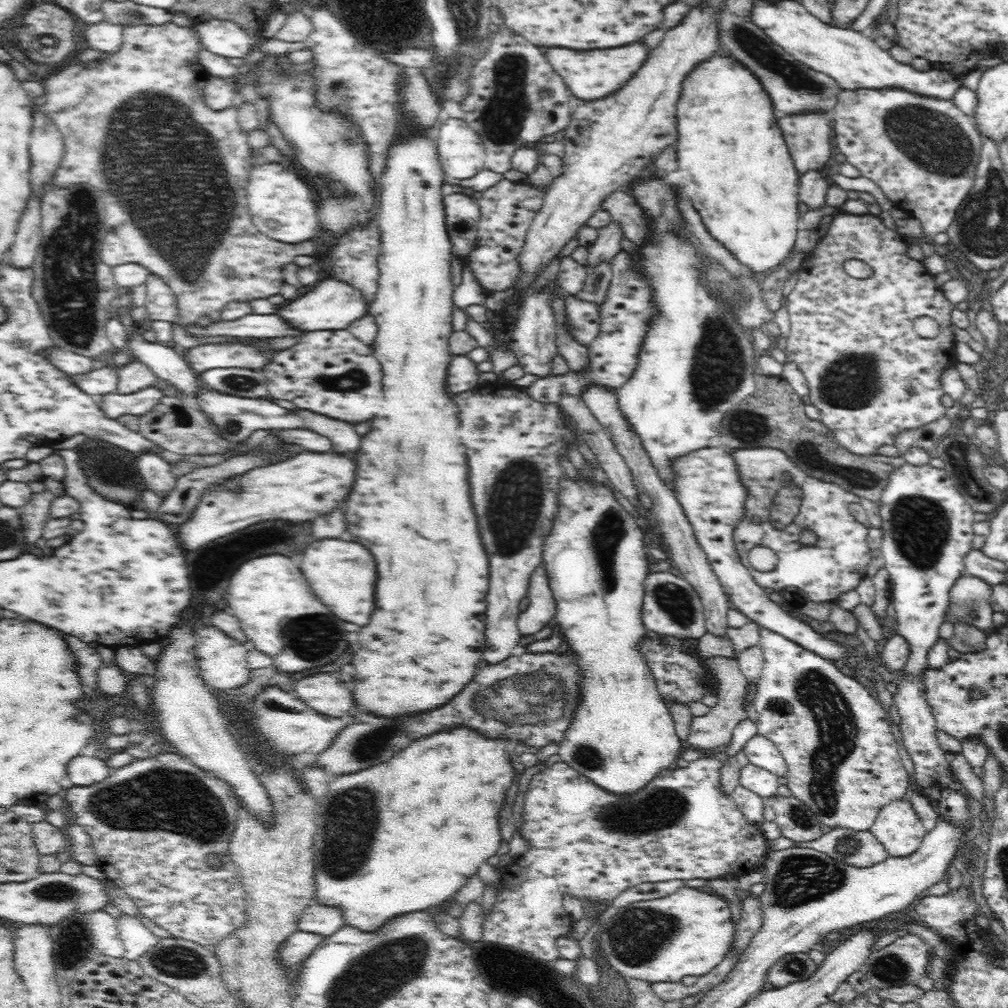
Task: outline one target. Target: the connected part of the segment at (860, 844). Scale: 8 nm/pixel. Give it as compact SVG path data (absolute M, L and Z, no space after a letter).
M838 827L800 846L823 852L856 868L868 868L888 857L884 845L868 830L858 832Z

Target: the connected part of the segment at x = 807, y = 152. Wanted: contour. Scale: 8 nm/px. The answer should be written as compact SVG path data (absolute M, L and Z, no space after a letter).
M805 110L799 114L780 115L778 124L782 128L782 135L788 145L789 155L792 156L793 164L800 176L806 176L808 172L820 172L831 163L833 117L820 113L818 110Z

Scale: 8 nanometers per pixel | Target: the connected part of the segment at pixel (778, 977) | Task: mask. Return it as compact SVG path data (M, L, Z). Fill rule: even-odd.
M794 952L778 959L766 975L767 987L779 989L808 980L818 968L809 953Z

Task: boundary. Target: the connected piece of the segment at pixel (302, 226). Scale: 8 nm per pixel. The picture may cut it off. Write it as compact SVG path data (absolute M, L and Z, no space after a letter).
M262 164L262 166L252 166L249 174L248 188L248 210L252 214L254 226L264 232L266 236L296 244L304 242L316 236L318 232L318 217L316 212L316 202L312 200L314 195L308 188L308 184L300 179L292 169L285 168L282 164Z

